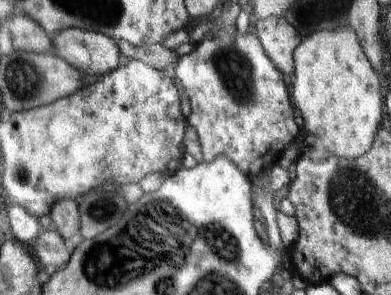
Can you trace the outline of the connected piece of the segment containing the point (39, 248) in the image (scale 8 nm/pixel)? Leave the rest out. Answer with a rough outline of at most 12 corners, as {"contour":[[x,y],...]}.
{"contour":[[42,229],[32,245],[45,268],[65,268],[70,254],[56,231]]}

